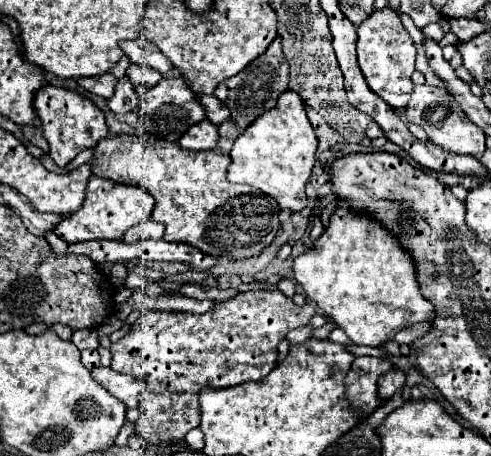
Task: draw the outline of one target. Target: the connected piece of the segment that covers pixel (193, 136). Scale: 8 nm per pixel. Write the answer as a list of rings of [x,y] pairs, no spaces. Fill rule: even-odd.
[[[203,119],[203,123],[195,123],[181,139],[179,139],[179,147],[187,149],[187,151],[205,151],[205,149],[215,149],[219,141],[219,131],[217,127]]]

